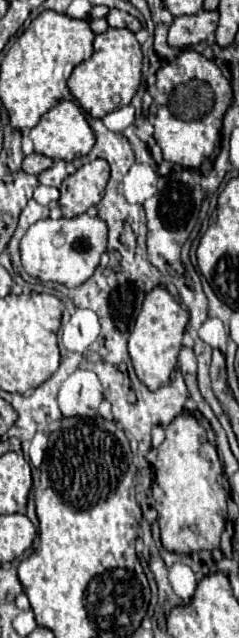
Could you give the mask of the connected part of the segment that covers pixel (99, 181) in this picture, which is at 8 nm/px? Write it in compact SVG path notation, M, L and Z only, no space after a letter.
M93 160L81 166L75 174L67 176L61 184L61 212L65 218L75 218L87 208L95 206L105 194L105 186L109 180L109 164L105 160Z

